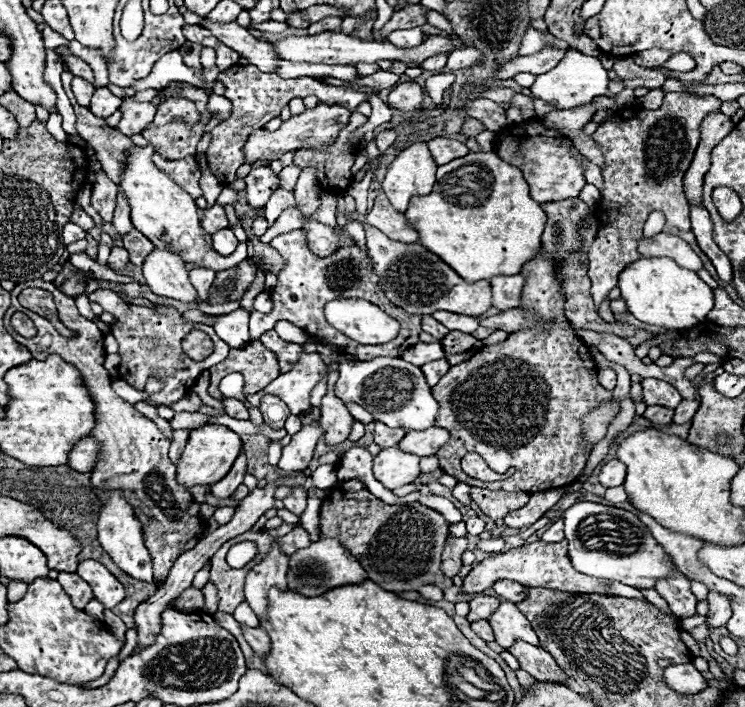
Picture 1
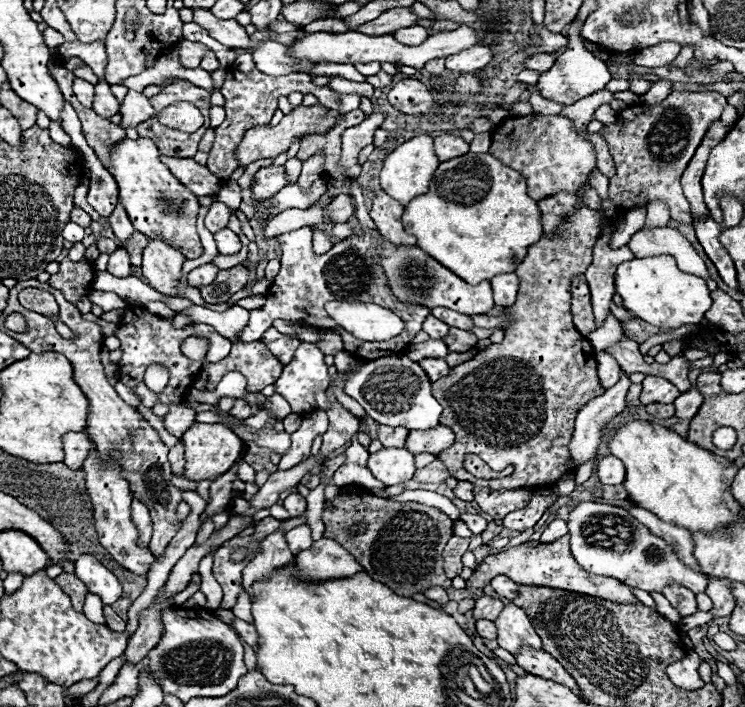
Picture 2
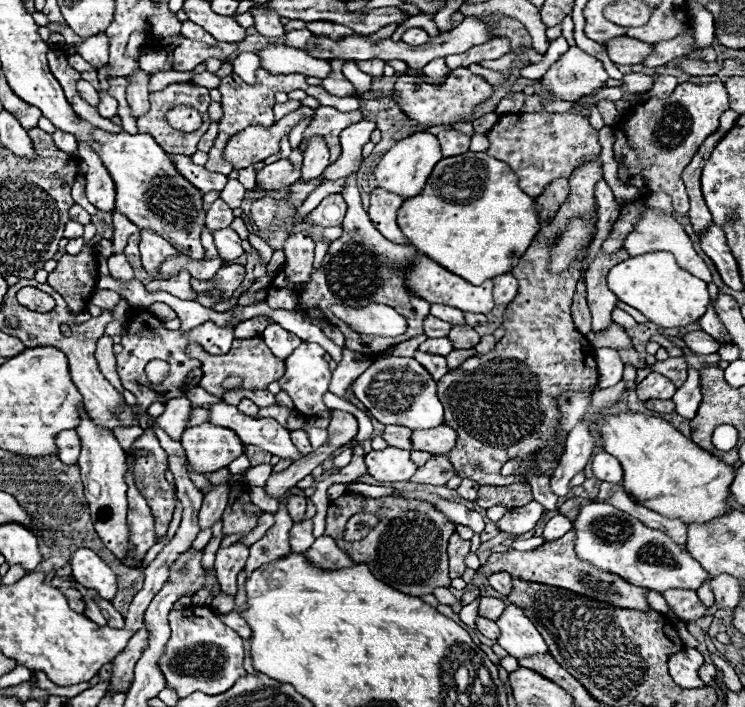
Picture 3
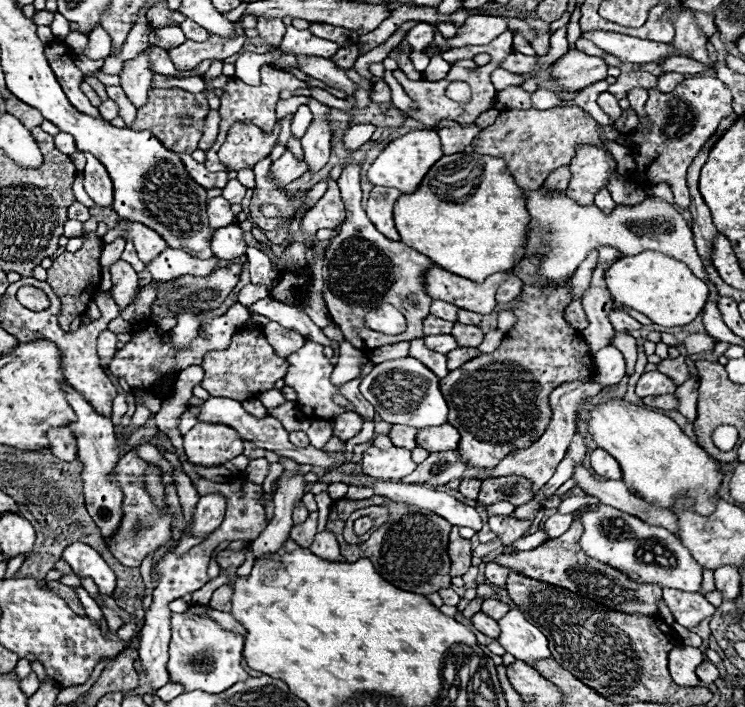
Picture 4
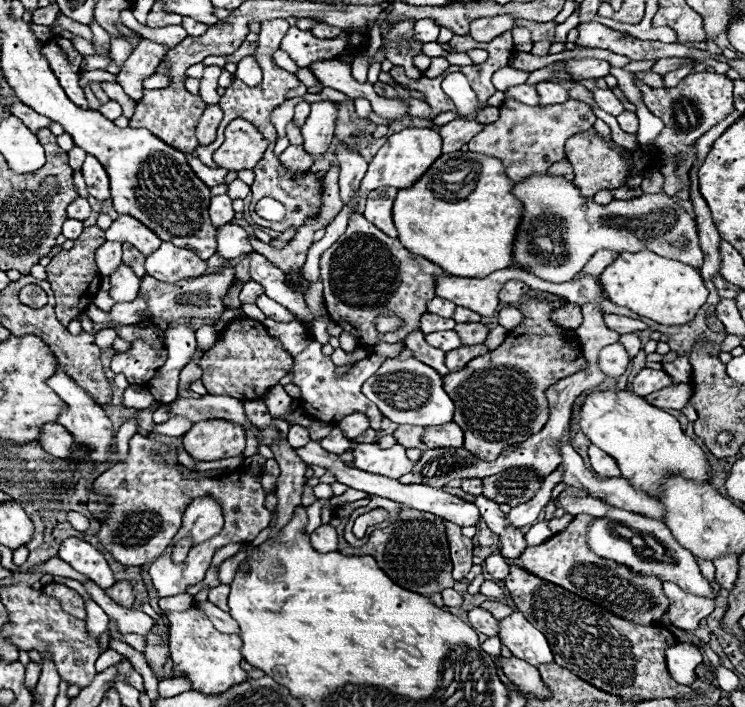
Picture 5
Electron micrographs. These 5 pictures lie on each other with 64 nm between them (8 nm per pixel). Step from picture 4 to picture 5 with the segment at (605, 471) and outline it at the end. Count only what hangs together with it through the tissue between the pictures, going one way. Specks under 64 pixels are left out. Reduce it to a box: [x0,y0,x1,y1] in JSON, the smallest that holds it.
[588,446,620,478]

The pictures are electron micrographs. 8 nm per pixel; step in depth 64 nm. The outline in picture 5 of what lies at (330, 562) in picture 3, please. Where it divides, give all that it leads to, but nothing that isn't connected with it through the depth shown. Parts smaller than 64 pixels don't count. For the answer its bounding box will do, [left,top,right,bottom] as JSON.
[310,524,338,552]

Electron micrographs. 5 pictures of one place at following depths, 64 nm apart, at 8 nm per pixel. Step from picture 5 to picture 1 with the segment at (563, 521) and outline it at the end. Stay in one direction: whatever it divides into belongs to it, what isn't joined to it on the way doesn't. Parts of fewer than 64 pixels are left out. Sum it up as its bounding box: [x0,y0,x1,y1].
[542,522,564,542]

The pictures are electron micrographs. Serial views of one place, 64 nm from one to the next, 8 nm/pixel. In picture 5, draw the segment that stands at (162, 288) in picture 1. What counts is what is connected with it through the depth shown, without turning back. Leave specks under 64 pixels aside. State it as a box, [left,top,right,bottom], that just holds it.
[106,216,162,256]

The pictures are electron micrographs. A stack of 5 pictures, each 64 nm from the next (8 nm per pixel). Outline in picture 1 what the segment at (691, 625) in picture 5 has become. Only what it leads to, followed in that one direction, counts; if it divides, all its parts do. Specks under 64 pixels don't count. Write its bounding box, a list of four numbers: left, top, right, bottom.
[654,572,696,620]

